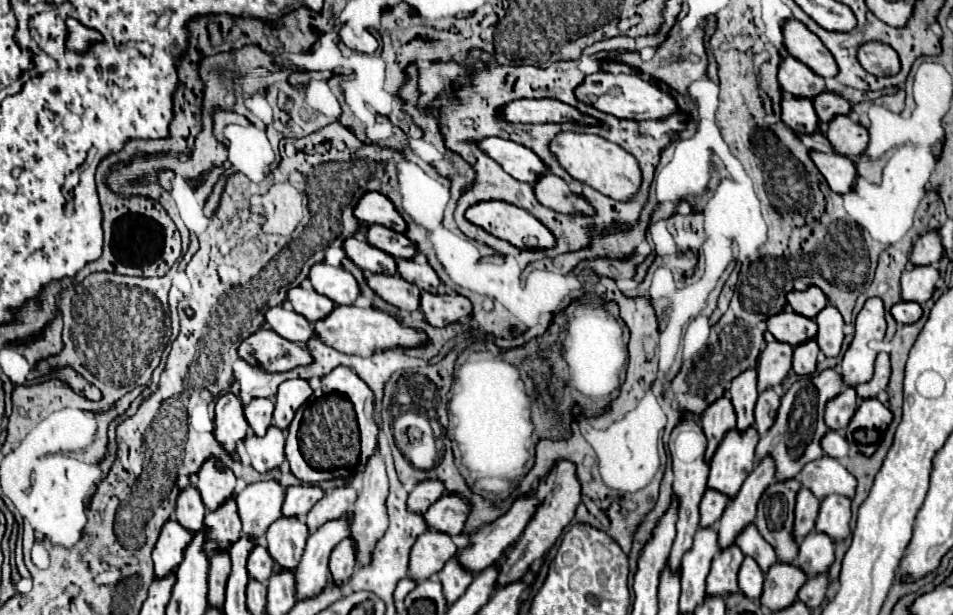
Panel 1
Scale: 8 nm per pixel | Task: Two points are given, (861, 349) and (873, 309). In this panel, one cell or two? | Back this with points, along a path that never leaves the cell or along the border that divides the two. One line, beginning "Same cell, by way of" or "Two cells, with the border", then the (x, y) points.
Same cell, by way of (863, 340)

